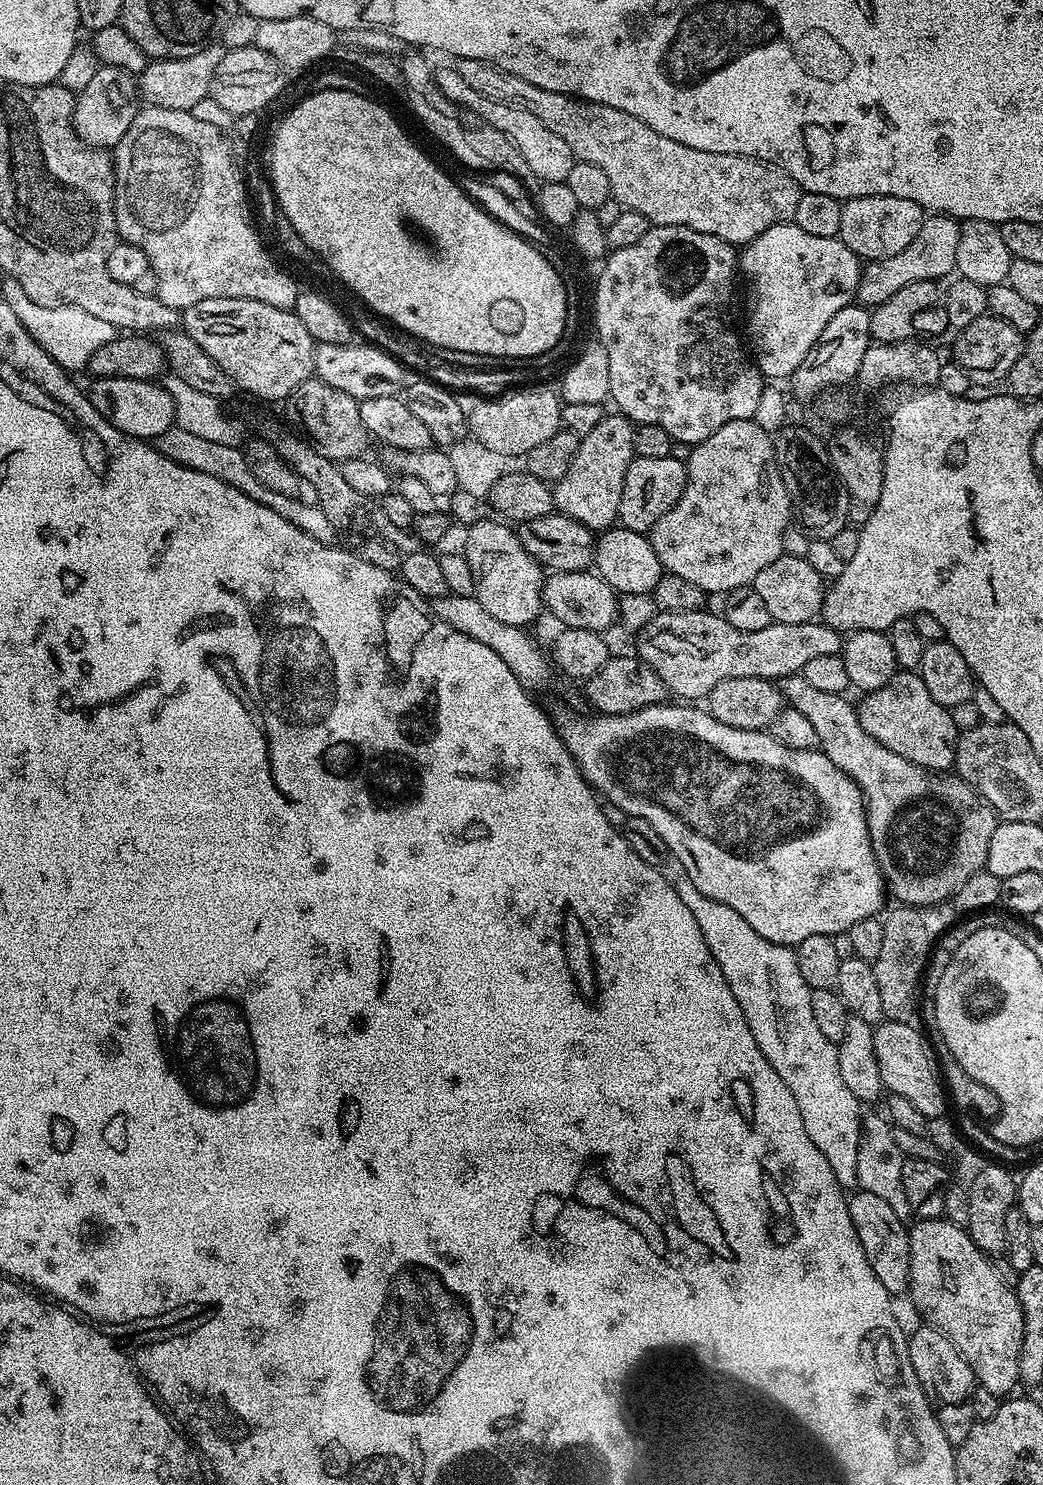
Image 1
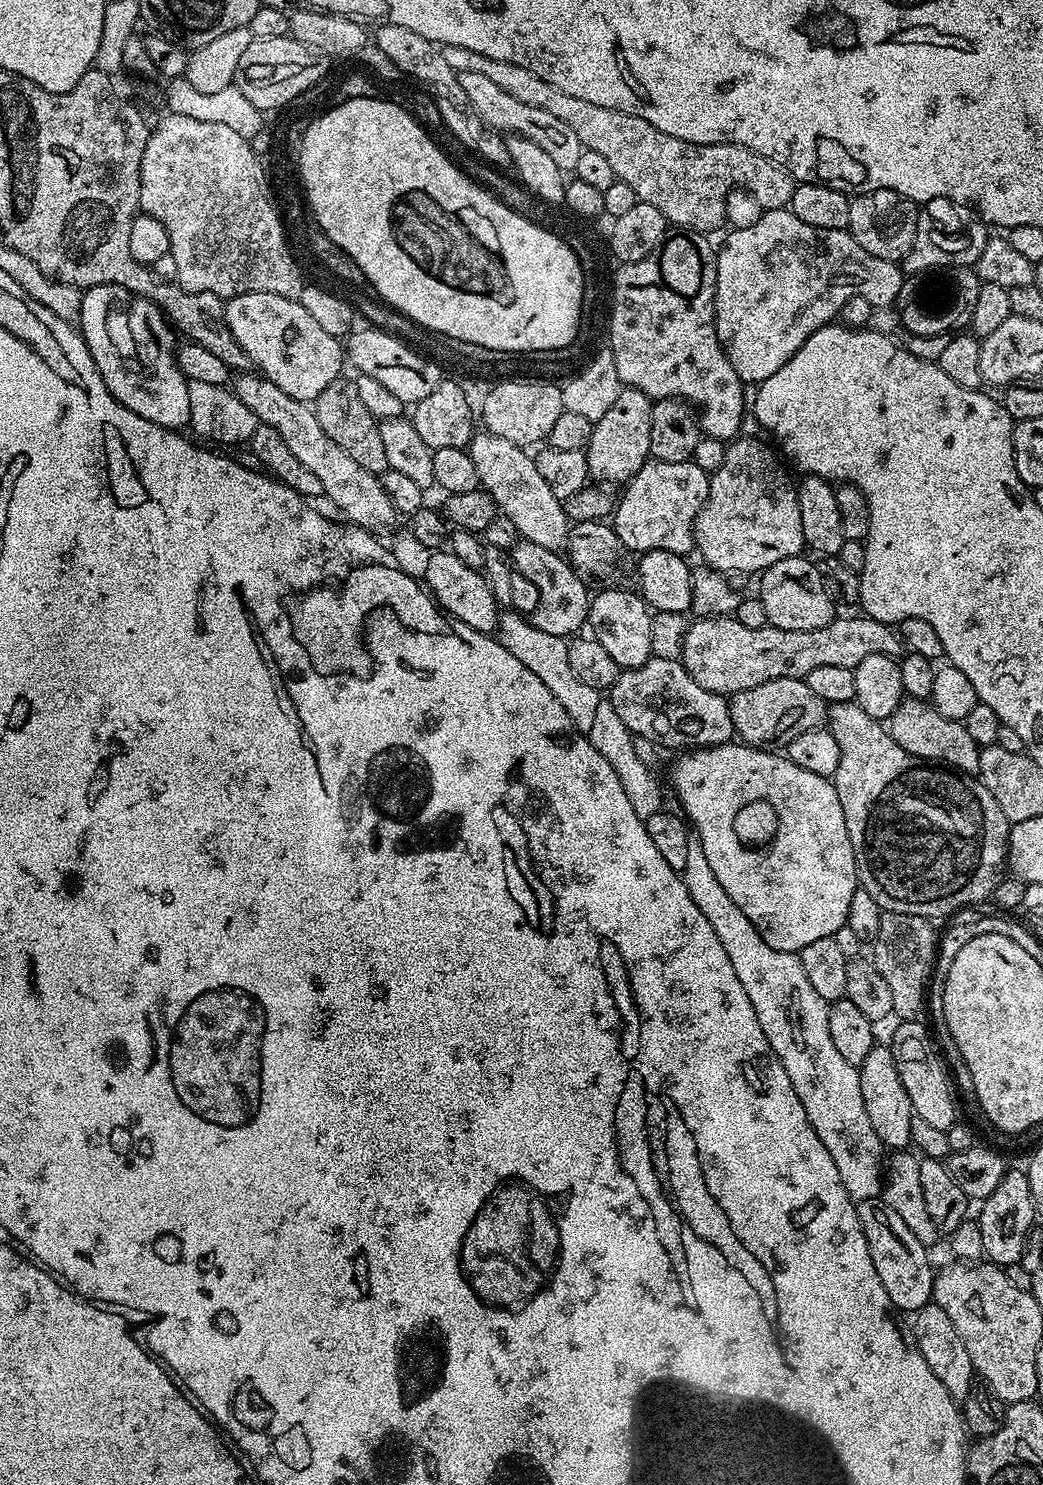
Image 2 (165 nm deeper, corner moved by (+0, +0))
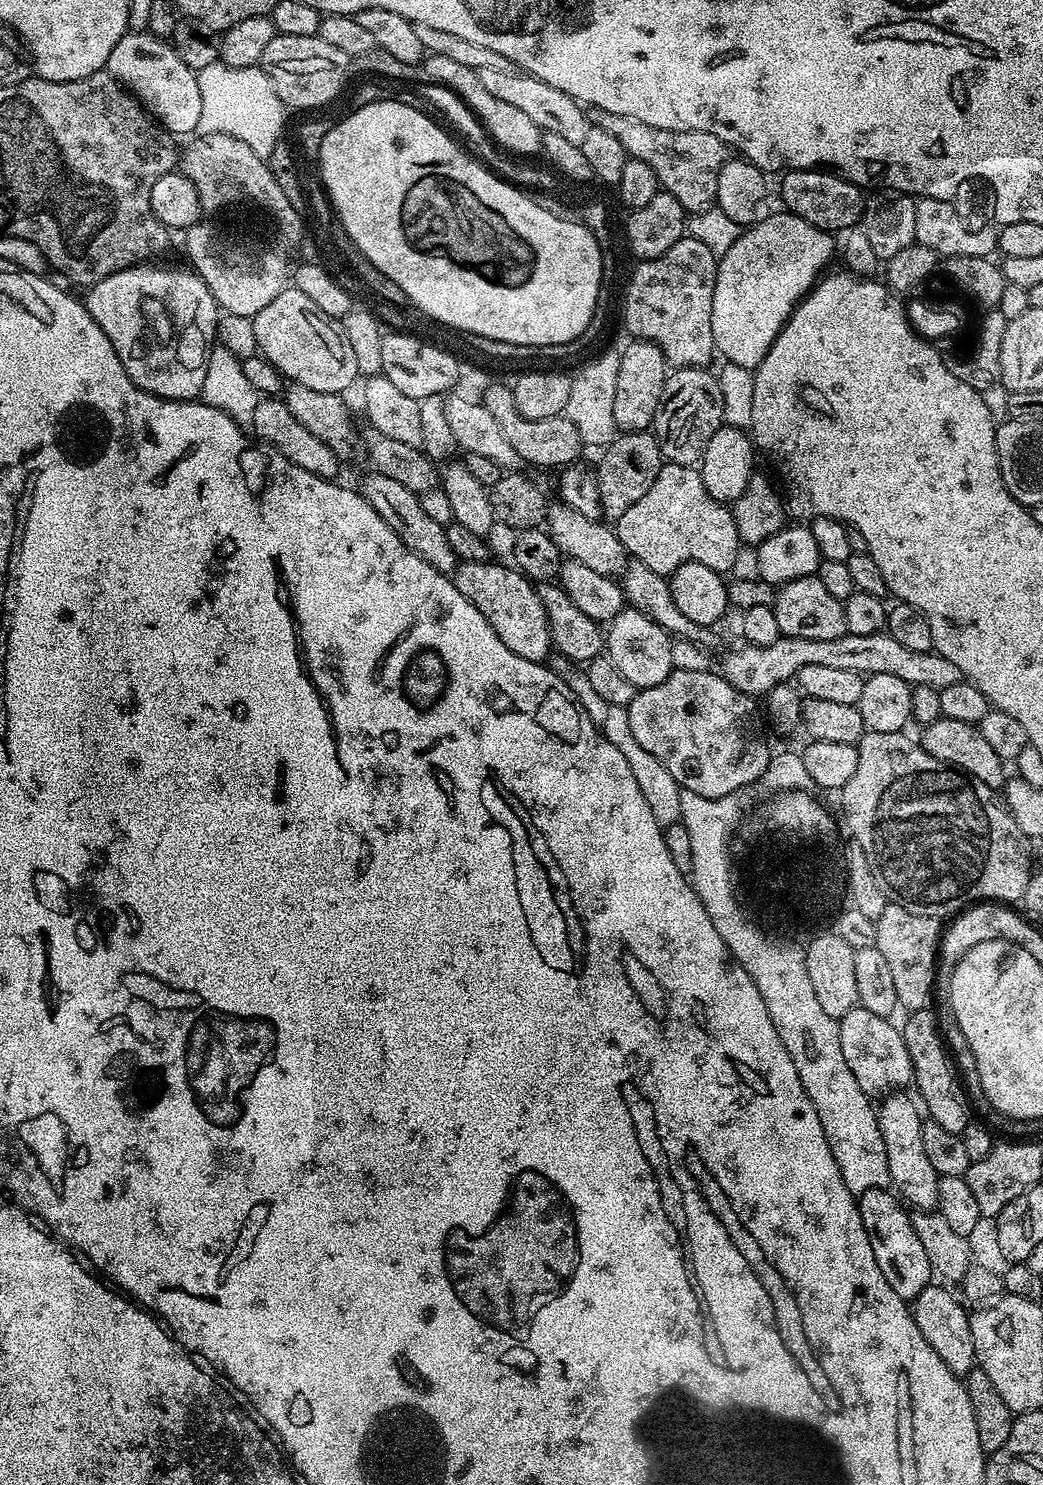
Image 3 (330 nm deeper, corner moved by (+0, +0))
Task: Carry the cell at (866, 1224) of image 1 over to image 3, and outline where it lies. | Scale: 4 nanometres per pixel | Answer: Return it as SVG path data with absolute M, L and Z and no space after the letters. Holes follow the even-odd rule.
M875 1188L866 1190L859 1196L862 1226L866 1226L870 1247L874 1250L874 1258L878 1261L886 1282L890 1282L894 1294L911 1302L918 1294L922 1294L922 1290L926 1290L928 1284L933 1283L934 1273L930 1258L926 1258L926 1250L918 1239L918 1230L914 1230L912 1225L909 1209L890 1193L888 1188Z

